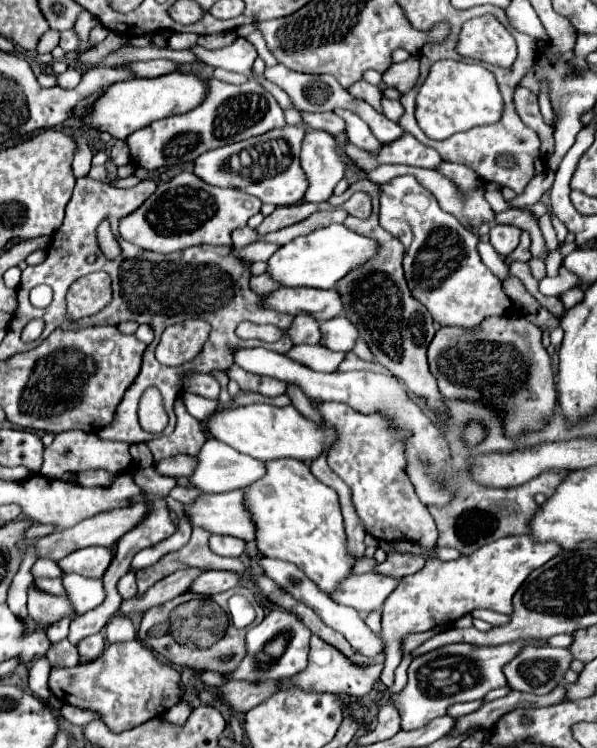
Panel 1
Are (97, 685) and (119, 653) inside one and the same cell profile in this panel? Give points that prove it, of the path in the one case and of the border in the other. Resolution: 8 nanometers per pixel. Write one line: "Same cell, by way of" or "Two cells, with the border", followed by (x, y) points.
Same cell, by way of (110, 668)

